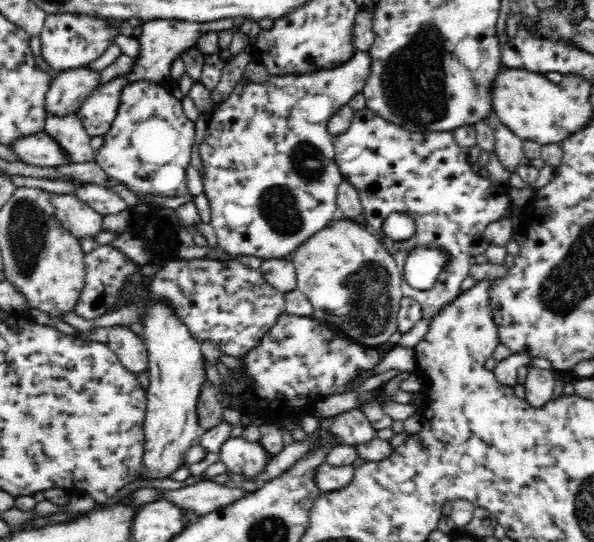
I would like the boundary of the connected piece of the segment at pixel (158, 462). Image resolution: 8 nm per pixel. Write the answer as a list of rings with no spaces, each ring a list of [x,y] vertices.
[[[149,301],[142,316],[144,325],[144,344],[148,351],[150,373],[149,386],[146,392],[145,404],[145,448],[142,456],[142,470],[138,478],[170,478],[170,475],[180,466],[186,465],[184,454],[186,451],[202,437],[205,432],[201,428],[197,413],[197,406],[202,390],[202,384],[207,381],[206,368],[204,367],[205,358],[200,351],[198,341],[190,335],[188,327],[182,324],[182,320],[176,317],[174,309],[166,302]]]

